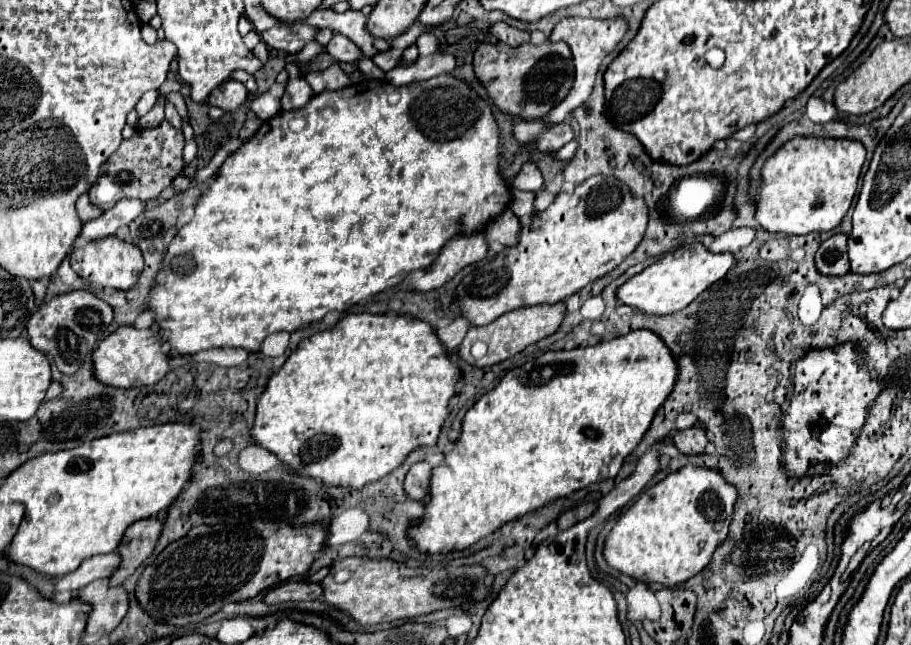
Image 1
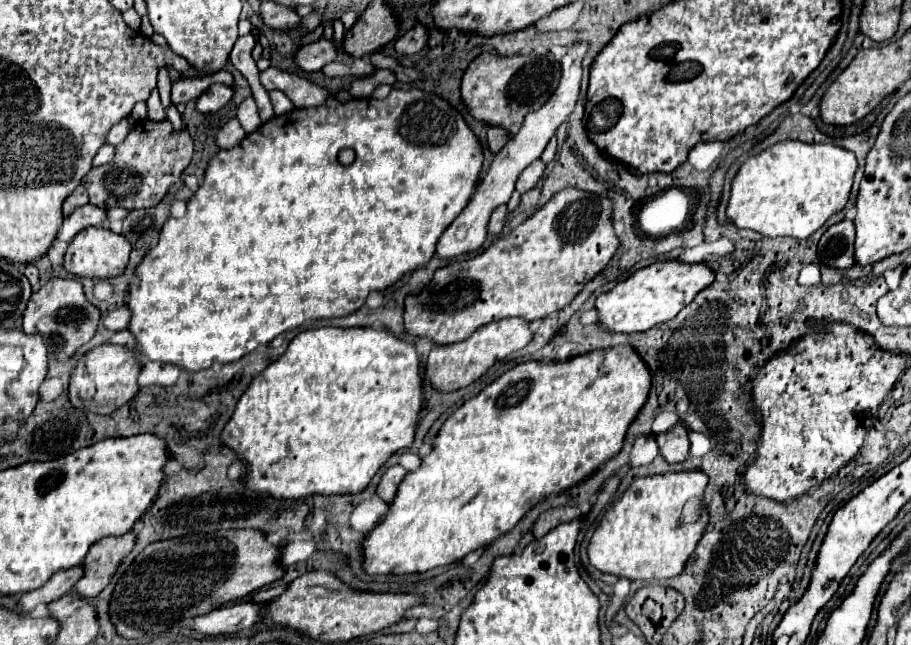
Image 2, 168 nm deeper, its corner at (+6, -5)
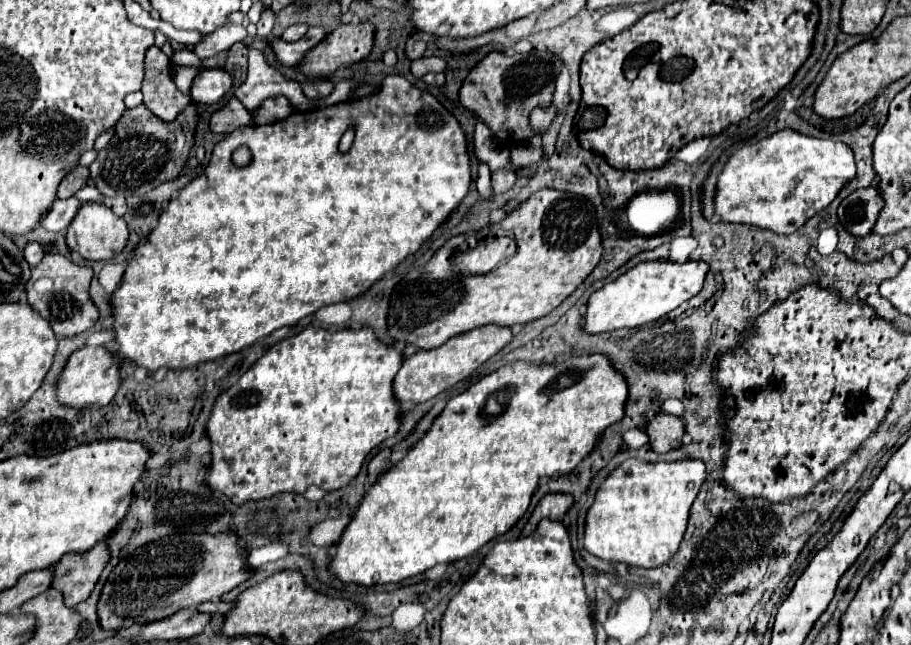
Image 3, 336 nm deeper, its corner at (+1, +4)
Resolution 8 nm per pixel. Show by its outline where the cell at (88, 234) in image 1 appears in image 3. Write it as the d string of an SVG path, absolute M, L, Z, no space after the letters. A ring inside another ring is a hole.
M77 197L65 201L57 199L49 209L49 215L45 215L45 219L41 221L41 227L45 227L47 231L65 231L75 219L79 209L81 209L81 201Z

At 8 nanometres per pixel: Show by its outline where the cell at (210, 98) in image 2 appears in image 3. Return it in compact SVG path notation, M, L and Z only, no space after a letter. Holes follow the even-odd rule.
M205 69L197 73L193 87L191 87L191 99L197 103L219 103L231 89L231 75L225 69Z

